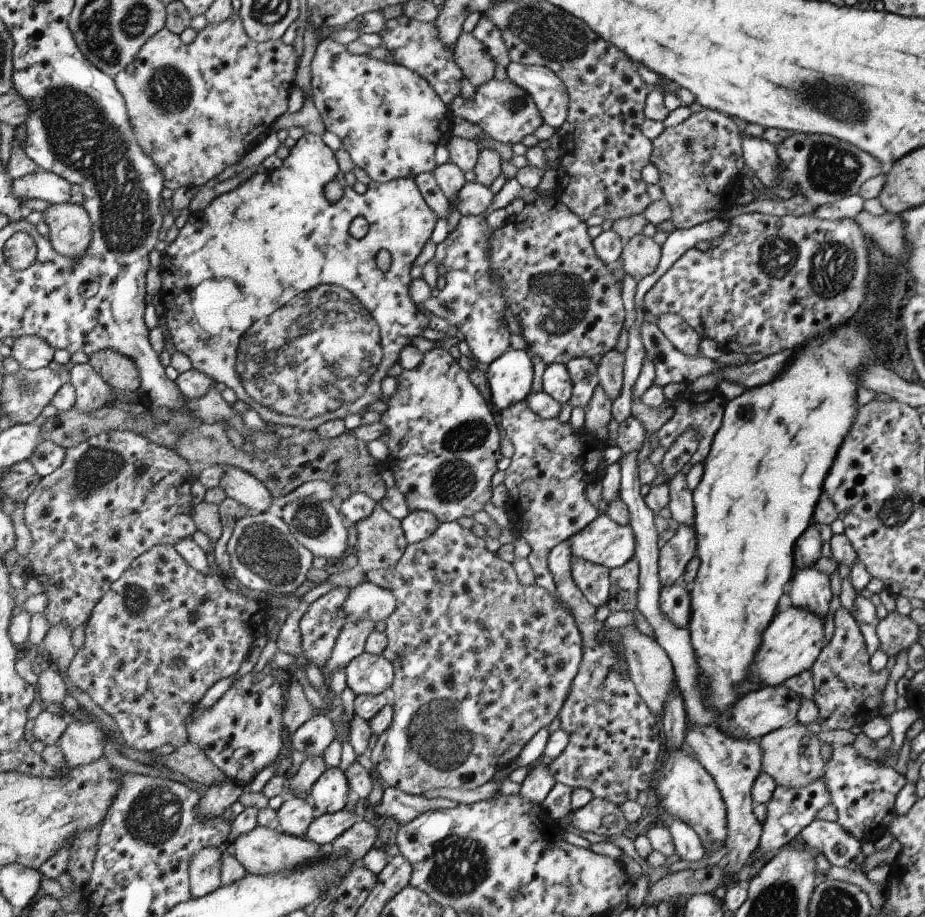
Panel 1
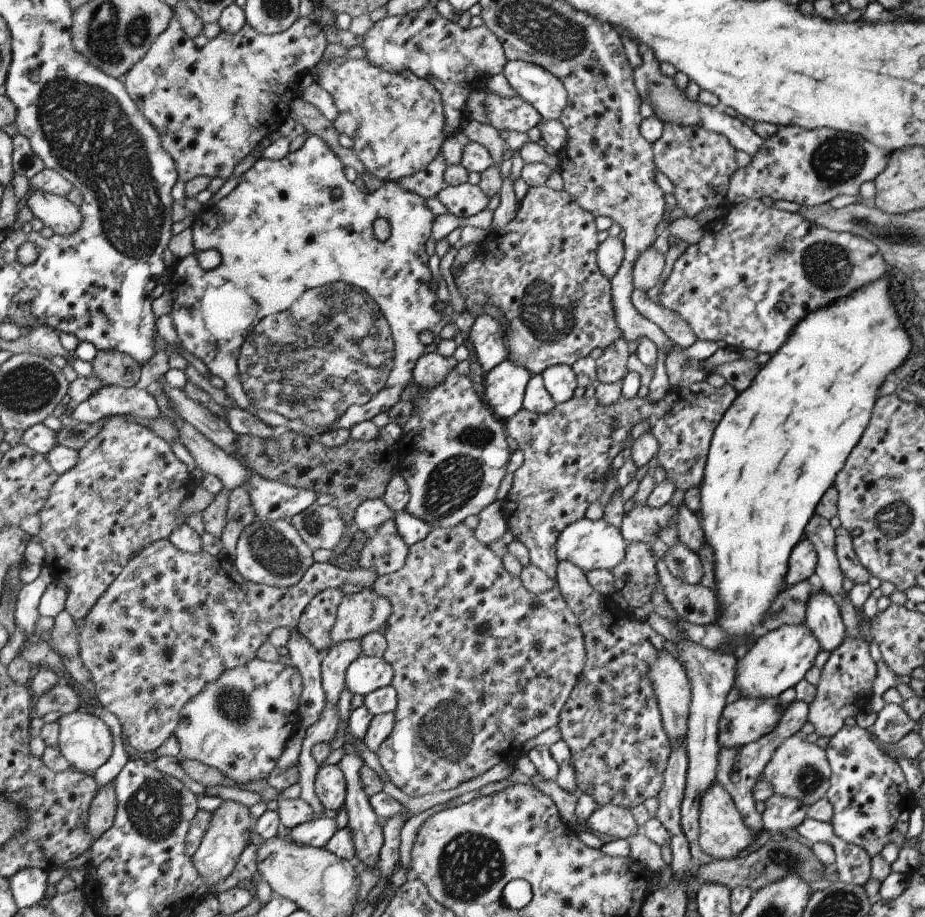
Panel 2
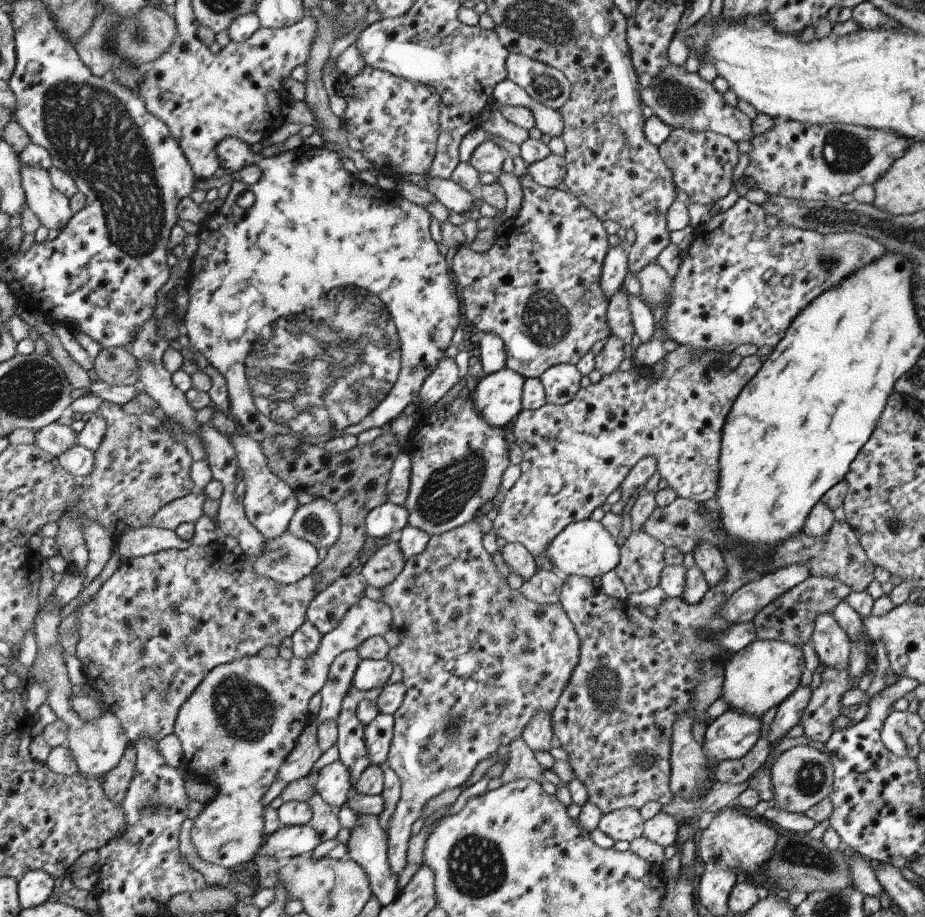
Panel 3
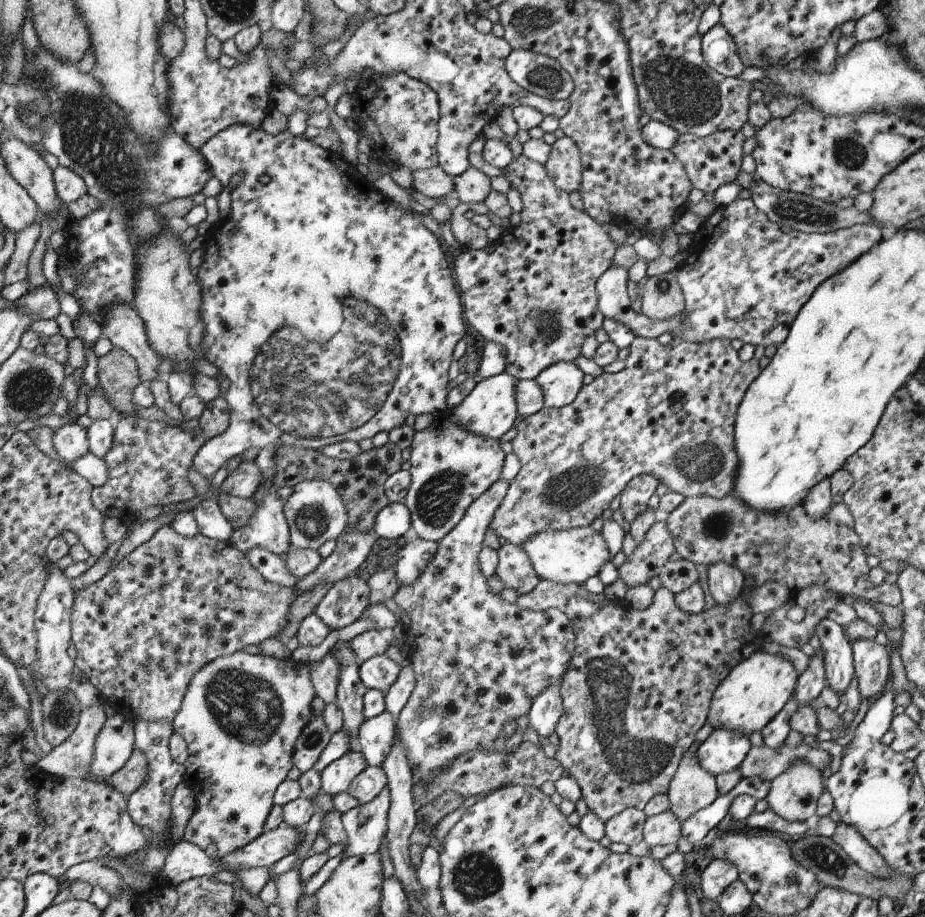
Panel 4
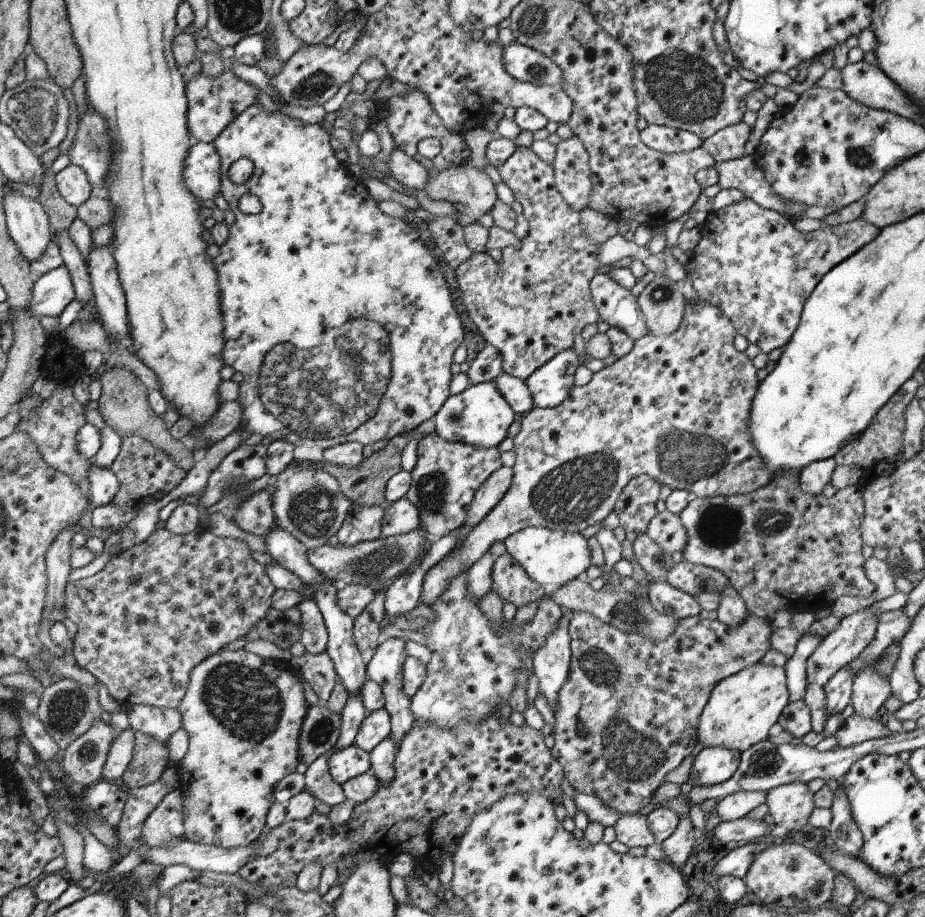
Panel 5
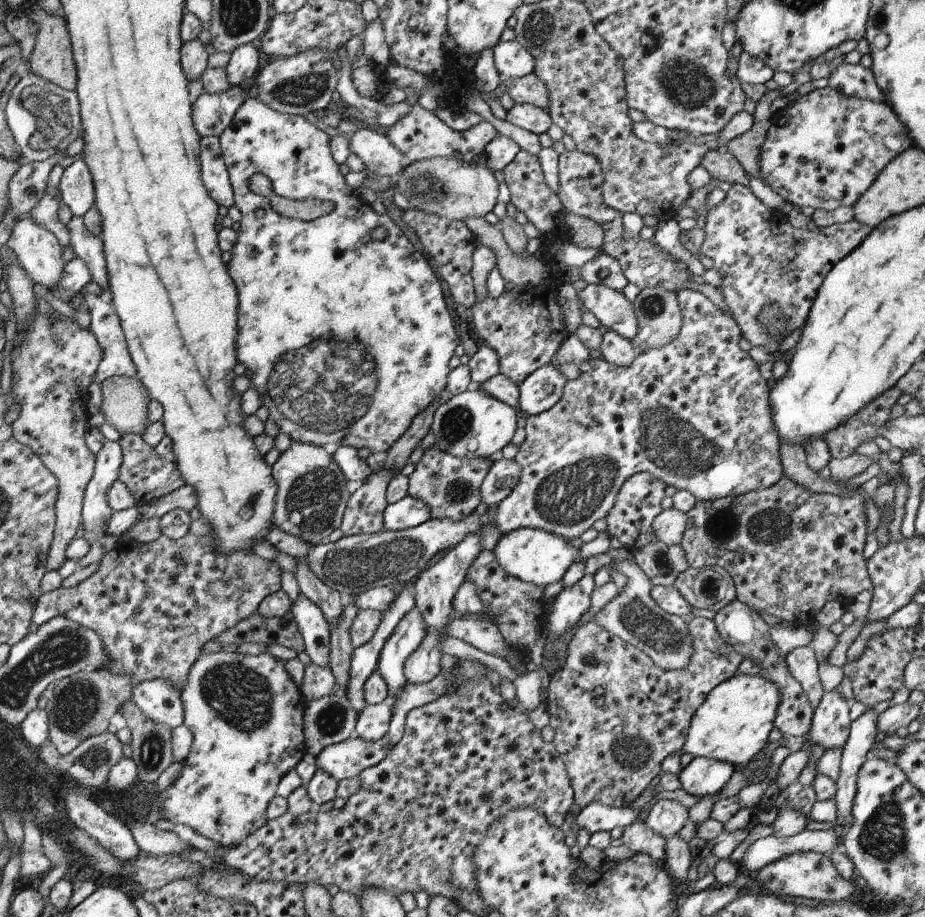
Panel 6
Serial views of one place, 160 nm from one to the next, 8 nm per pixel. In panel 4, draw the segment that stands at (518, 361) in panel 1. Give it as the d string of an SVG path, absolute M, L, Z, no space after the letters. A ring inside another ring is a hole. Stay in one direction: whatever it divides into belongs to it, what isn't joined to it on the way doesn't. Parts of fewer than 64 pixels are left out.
M504 371L498 375L482 379L475 384L474 389L464 398L464 401L446 413L451 420L464 426L466 430L488 436L488 438L501 439L514 426L518 416L516 402L517 379Z

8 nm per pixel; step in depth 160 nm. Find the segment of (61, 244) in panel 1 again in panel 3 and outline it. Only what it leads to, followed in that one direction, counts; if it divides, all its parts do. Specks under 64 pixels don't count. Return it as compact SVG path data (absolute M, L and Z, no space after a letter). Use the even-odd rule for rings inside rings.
M22 162L22 189L27 206L48 230L62 231L73 219L69 198L58 192L42 166Z

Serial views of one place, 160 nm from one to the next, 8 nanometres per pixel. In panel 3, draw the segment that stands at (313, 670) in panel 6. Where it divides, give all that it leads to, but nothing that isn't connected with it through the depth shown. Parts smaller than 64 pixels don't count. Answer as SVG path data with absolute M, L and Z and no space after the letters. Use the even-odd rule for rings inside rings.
M356 649L346 650L338 654L328 672L326 684L320 690L320 712L315 716L318 724L332 722L338 719L342 700L347 696L352 685L354 672L361 662Z

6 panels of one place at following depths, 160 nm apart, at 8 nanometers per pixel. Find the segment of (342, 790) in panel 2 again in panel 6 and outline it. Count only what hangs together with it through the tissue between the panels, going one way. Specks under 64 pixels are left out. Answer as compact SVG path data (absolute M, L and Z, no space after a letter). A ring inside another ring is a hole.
M353 735L318 752L315 763L327 775L341 781L358 777L362 771L376 766L391 750L391 738L388 735L375 741Z

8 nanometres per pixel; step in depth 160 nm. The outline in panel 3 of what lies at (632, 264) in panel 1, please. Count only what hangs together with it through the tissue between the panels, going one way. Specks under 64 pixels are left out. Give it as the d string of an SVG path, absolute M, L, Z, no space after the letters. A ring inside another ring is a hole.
M652 262L637 273L640 282L641 296L648 302L647 306L652 308L655 315L661 312L664 302L668 302L673 293L673 279L668 276L668 272L658 263Z

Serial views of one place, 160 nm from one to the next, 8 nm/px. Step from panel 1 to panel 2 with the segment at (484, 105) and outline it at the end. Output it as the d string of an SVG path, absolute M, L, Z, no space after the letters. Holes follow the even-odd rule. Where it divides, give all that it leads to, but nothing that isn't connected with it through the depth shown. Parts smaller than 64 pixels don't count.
M488 91L486 93L487 117L490 125L500 132L502 130L528 132L543 119L531 104L518 96L507 99Z

